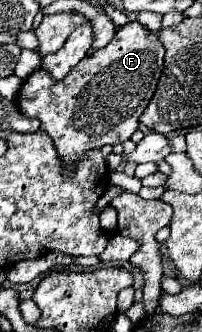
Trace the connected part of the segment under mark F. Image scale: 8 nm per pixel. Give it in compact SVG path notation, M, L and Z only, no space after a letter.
M138 21L116 29L114 39L104 49L86 55L62 81L54 83L46 71L34 71L22 85L16 105L22 115L40 119L58 155L66 165L80 161L84 151L102 145L116 145L136 131L138 117L148 107L164 67L164 47L156 33Z

